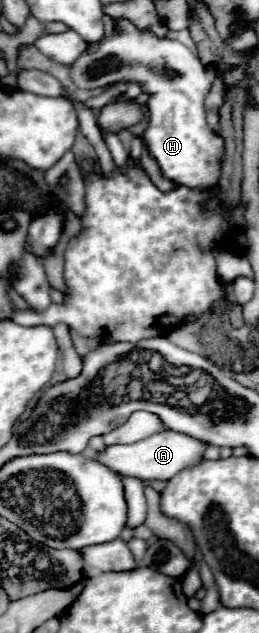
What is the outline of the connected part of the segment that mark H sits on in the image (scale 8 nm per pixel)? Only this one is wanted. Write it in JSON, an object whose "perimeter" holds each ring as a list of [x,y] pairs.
{"perimeter":[[[120,21],[120,25],[112,31],[112,35],[100,45],[96,53],[82,53],[76,63],[72,65],[72,81],[80,89],[96,89],[104,87],[116,81],[138,81],[144,87],[144,93],[150,93],[148,101],[148,127],[142,133],[142,143],[148,151],[148,155],[158,163],[162,175],[176,183],[184,185],[188,189],[200,189],[204,193],[212,193],[218,187],[220,175],[222,175],[222,161],[224,161],[224,137],[214,133],[208,119],[206,119],[206,95],[212,89],[212,77],[202,65],[196,55],[184,47],[182,43],[174,39],[156,39],[150,33],[144,33],[136,29],[128,21]]]}

